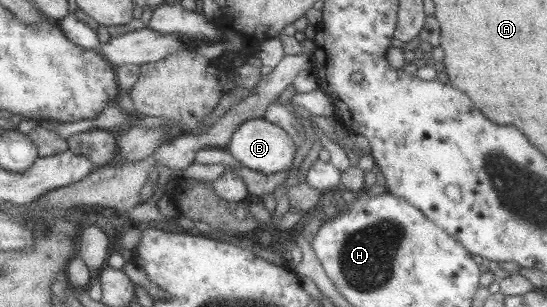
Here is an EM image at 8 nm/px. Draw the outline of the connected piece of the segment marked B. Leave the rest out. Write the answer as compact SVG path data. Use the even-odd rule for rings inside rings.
M262 117L249 119L239 124L235 128L229 146L226 151L229 152L243 167L248 167L253 171L264 173L265 175L286 171L291 166L295 149L295 141L284 129L281 129L273 122L266 121Z

